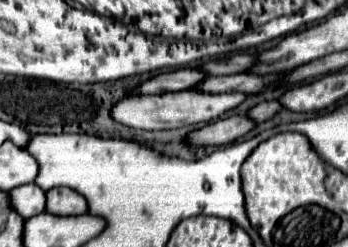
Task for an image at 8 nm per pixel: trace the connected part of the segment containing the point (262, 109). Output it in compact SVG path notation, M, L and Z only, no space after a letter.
M267 100L267 102L259 102L257 106L253 106L247 114L255 120L255 122L265 122L269 118L273 118L277 112L283 110L283 104L279 100Z

